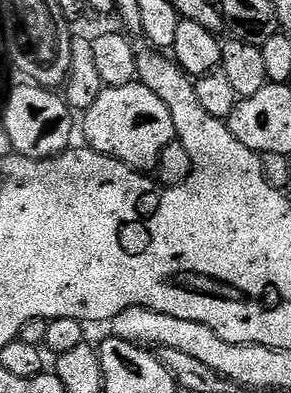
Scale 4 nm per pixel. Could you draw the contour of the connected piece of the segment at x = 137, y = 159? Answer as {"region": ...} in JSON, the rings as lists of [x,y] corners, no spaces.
{"region":[[[135,82],[128,86],[103,87],[100,98],[92,102],[85,112],[80,132],[86,135],[85,143],[95,152],[119,160],[135,170],[157,169],[164,146],[176,139],[175,113],[148,86]]]}

